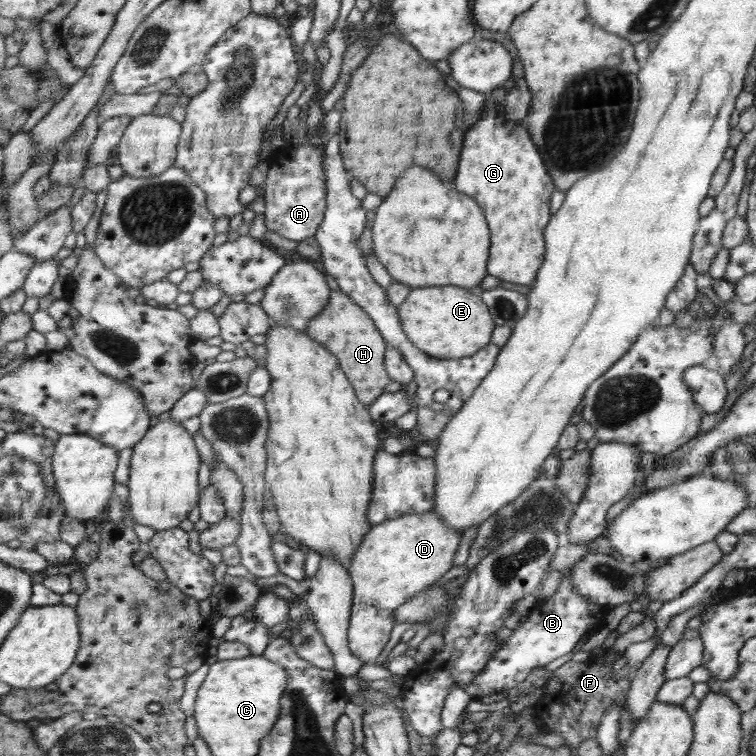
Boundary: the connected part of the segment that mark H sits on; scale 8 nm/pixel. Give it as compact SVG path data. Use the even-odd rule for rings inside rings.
M341 291L331 292L326 307L316 315L307 326L306 334L310 338L317 340L326 347L329 351L333 351L337 356L340 369L348 376L348 380L352 382L354 390L358 390L357 397L362 400L366 406L374 404L378 397L382 396L384 386L388 384L388 376L386 376L386 368L384 368L384 338L380 334L378 328L374 324L368 312L364 311L356 302L350 299L348 294Z

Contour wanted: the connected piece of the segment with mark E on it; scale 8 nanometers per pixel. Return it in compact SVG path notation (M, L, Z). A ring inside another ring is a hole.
M454 285L415 288L397 311L409 341L435 358L461 359L477 353L490 344L496 327L481 294Z

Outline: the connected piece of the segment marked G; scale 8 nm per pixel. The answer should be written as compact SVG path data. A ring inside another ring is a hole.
M488 98L482 110L482 118L472 124L470 134L466 134L462 149L462 166L458 166L458 178L454 184L462 194L470 194L482 202L482 210L486 210L486 222L490 226L490 264L488 274L499 277L517 285L532 286L536 274L544 262L544 226L550 220L550 196L554 192L553 177L549 174L548 167L544 166L543 158L538 154L538 149L527 132L523 122L506 119L505 106L498 106L494 100Z

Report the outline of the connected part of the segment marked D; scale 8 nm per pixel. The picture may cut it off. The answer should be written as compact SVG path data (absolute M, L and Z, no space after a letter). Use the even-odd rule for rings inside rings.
M433 512L410 514L376 524L366 533L361 548L348 567L352 578L353 608L349 622L349 649L372 664L390 640L397 609L433 585L453 565L462 532L446 526Z

